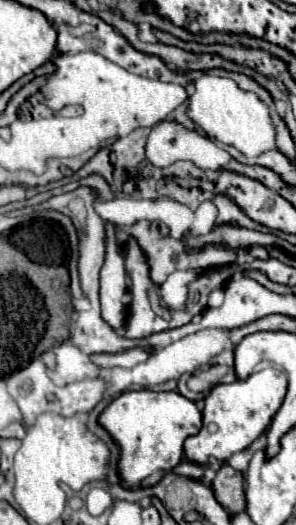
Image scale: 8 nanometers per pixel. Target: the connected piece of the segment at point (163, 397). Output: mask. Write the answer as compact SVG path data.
M149 389L119 395L99 415L99 423L121 447L119 473L129 487L147 487L159 483L161 475L171 471L183 459L183 441L201 429L201 411L177 391L155 393Z

